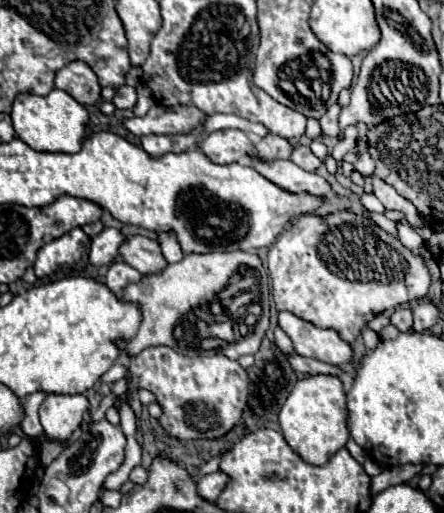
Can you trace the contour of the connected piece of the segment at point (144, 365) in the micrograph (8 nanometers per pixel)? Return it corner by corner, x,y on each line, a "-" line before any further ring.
168,346
146,348
130,358
130,386
154,392
162,404
162,428
176,438
220,438
232,430
248,400
248,374
224,354
208,358
188,358

